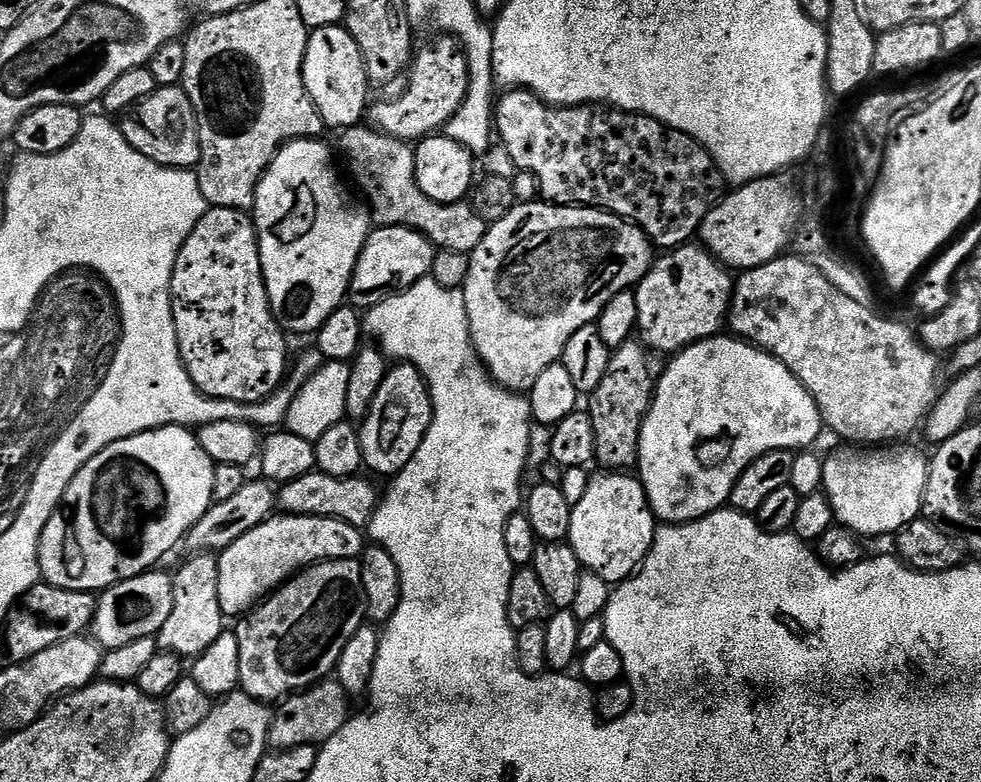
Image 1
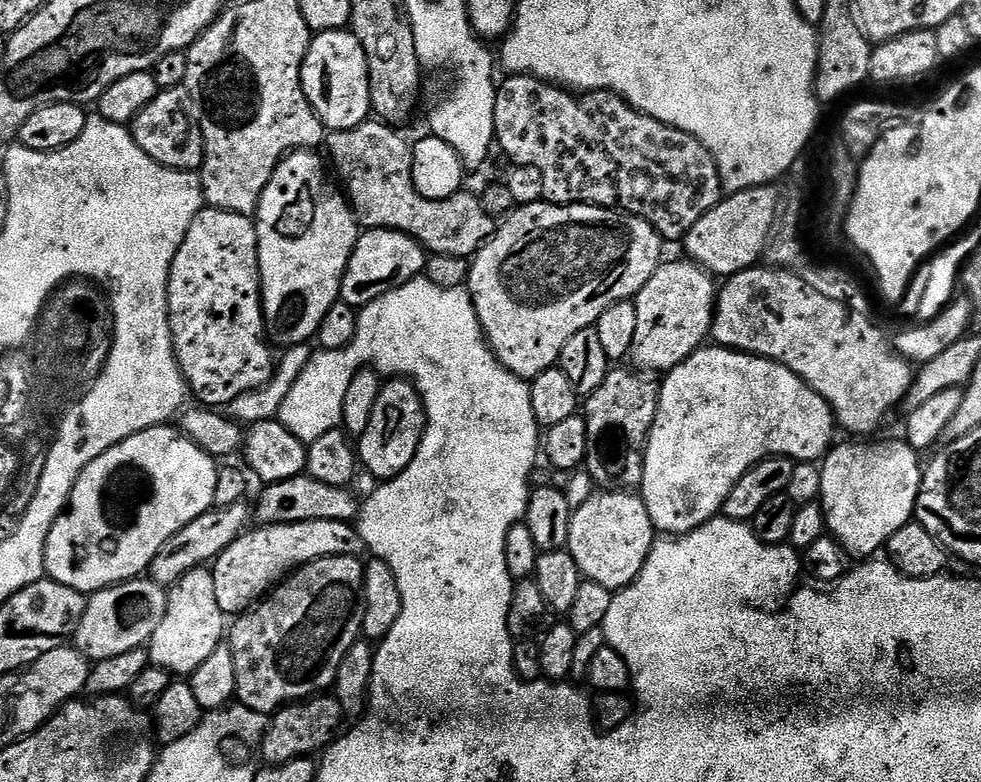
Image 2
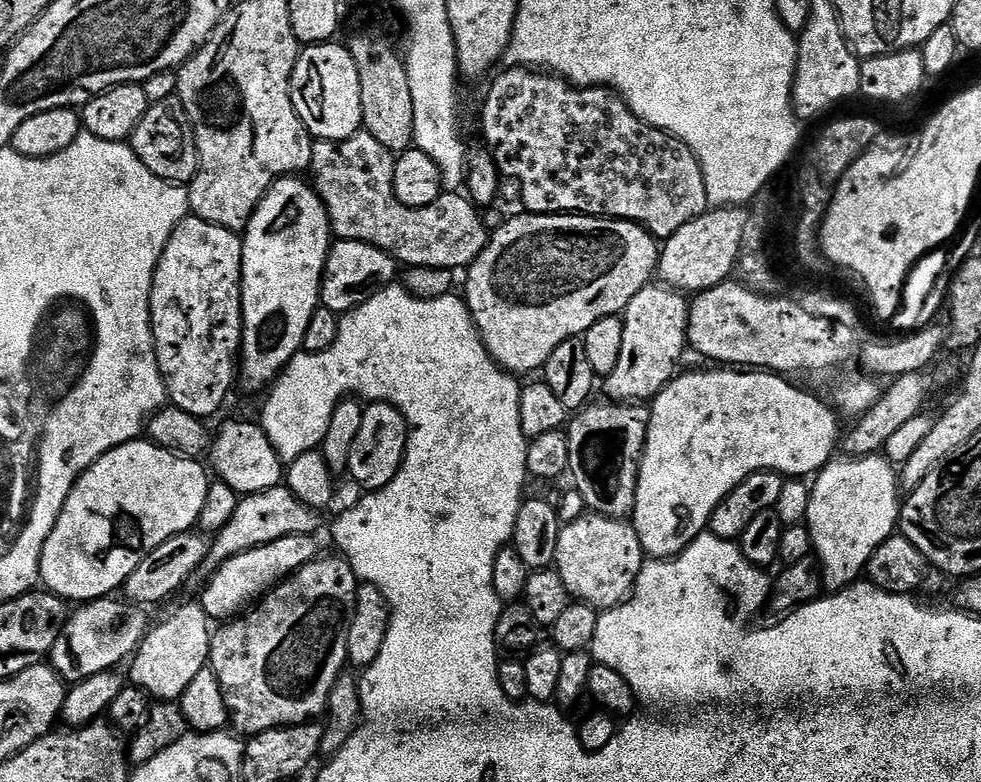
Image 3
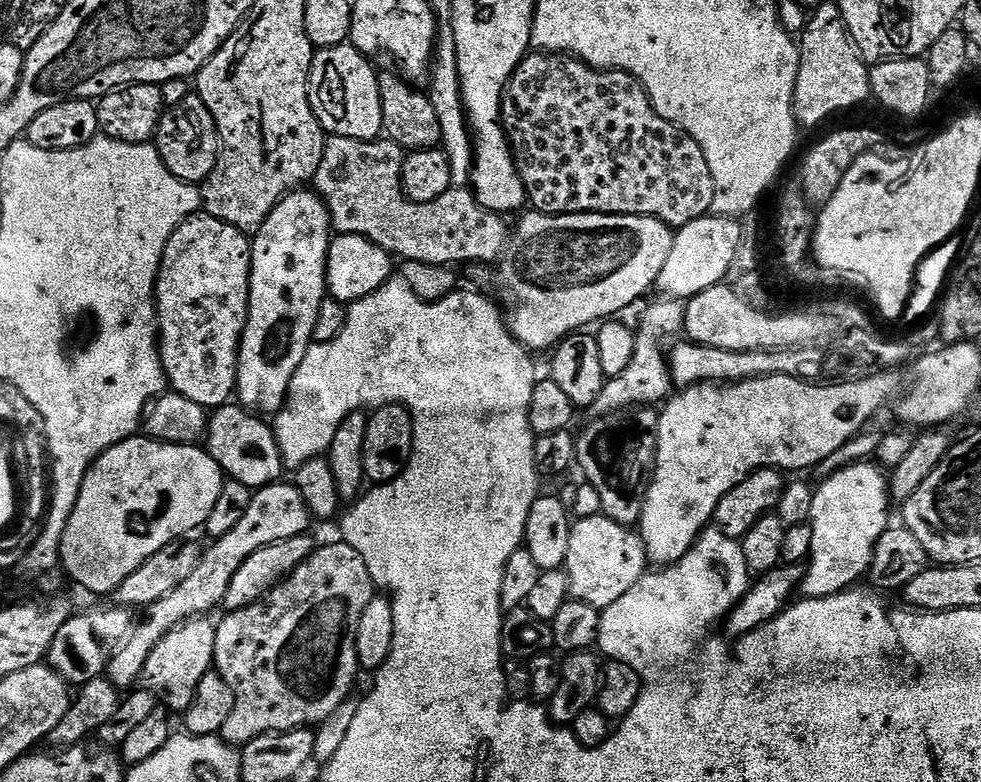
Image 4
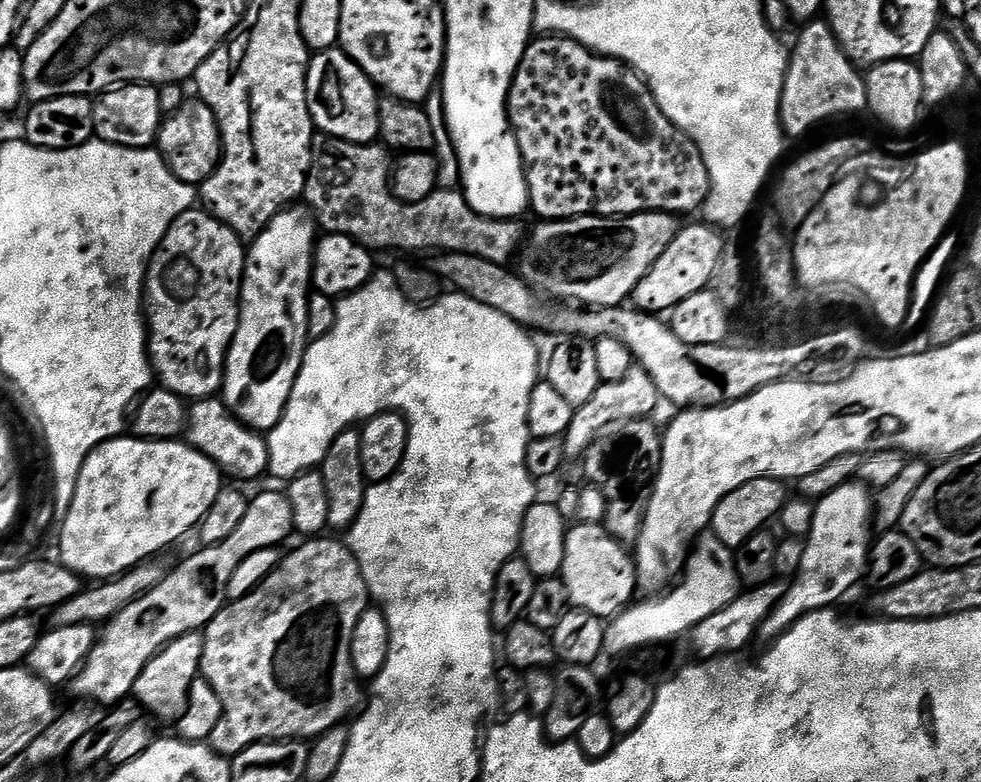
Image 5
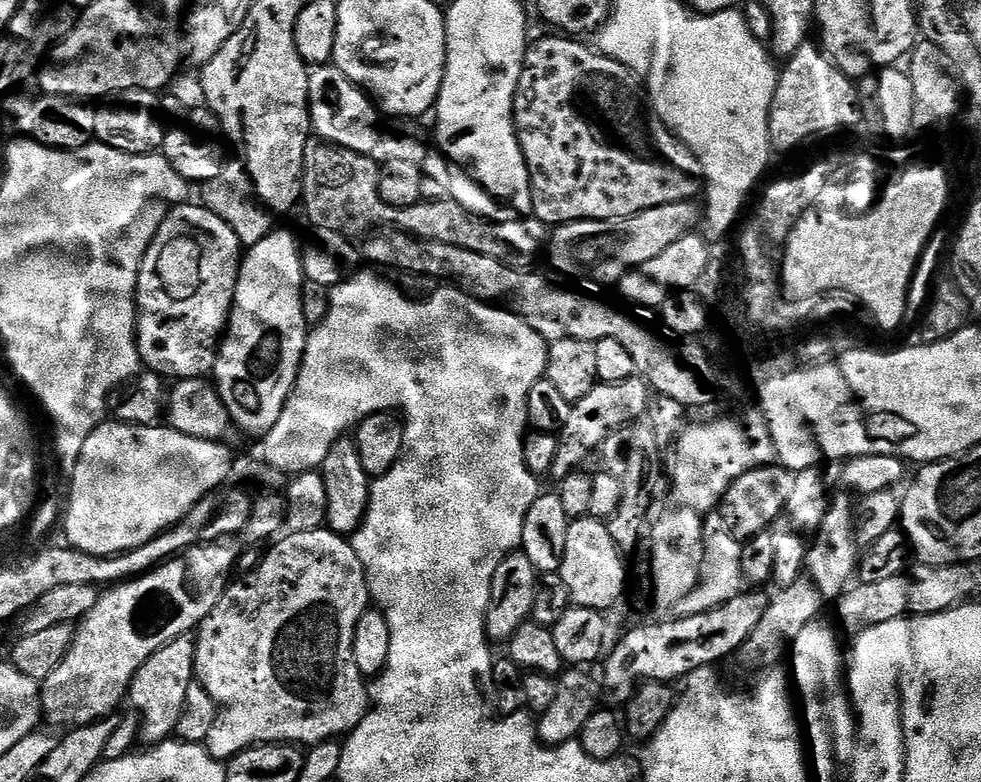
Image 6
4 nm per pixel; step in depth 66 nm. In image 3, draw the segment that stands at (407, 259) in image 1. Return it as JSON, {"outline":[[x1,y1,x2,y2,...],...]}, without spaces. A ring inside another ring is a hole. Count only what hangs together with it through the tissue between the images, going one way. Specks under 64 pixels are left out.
{"outline":[[341,240,333,243,328,255,328,267,321,289,323,307,337,314,347,314,360,304,365,304,375,292,387,288,397,279,398,260,391,251,365,240]]}

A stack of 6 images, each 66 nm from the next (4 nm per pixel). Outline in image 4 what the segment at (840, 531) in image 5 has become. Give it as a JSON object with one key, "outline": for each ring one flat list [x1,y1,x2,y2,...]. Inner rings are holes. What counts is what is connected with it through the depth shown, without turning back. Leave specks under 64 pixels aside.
{"outline":[[875,463,852,464,822,483,817,485,810,500,811,554,807,558,805,578,798,589,807,599,836,596,851,589,855,585,852,583,867,573,872,565,874,546,890,527,890,480]]}

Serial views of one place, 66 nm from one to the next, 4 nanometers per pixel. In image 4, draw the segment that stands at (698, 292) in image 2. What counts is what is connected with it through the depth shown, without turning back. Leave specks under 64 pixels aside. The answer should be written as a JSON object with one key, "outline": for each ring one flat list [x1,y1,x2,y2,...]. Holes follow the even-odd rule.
{"outline":[[660,298,652,300,644,308,640,316,641,328,634,332,632,357,622,370,622,374,605,379,604,389,598,394,594,405,600,414,620,414,623,408,636,408,639,404,656,404,668,399,674,385,670,377,670,368,666,363,666,352,660,349,660,340,668,336,668,332,679,333,684,327,685,305,676,298]]}

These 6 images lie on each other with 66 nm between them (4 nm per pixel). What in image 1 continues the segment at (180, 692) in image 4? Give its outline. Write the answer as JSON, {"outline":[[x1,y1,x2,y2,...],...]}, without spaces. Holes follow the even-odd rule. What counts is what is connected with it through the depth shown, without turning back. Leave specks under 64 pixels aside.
{"outline":[[210,552,192,554,187,559,172,576,174,610,170,610,166,626,158,633,158,644,181,658,195,658,214,646,214,638,226,631,226,617,218,602,219,559]]}

